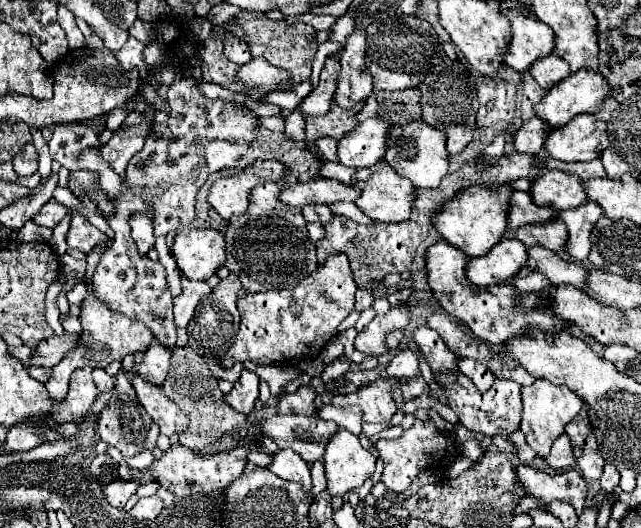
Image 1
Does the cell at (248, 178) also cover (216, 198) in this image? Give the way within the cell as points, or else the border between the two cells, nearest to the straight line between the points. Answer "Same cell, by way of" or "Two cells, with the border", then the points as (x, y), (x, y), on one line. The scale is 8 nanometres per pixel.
Same cell, by way of (231, 191)

